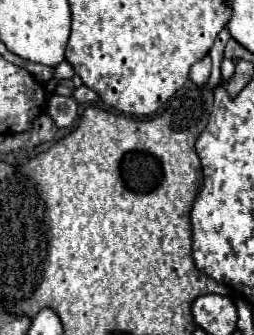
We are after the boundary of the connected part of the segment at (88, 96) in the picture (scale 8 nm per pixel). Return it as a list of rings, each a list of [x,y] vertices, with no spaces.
[[[79,86],[79,88],[75,88],[73,90],[73,98],[79,102],[79,104],[85,104],[85,102],[97,102],[99,100],[99,96],[91,90],[91,88],[87,88],[87,86]]]

